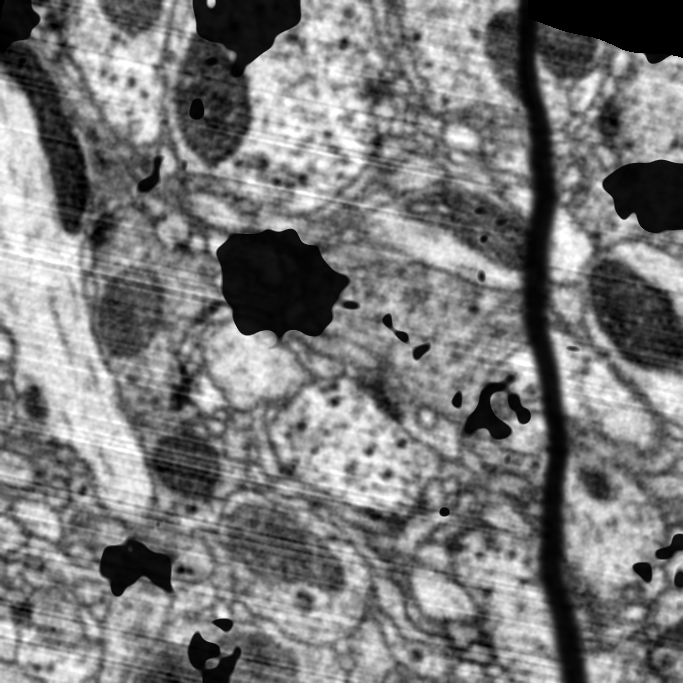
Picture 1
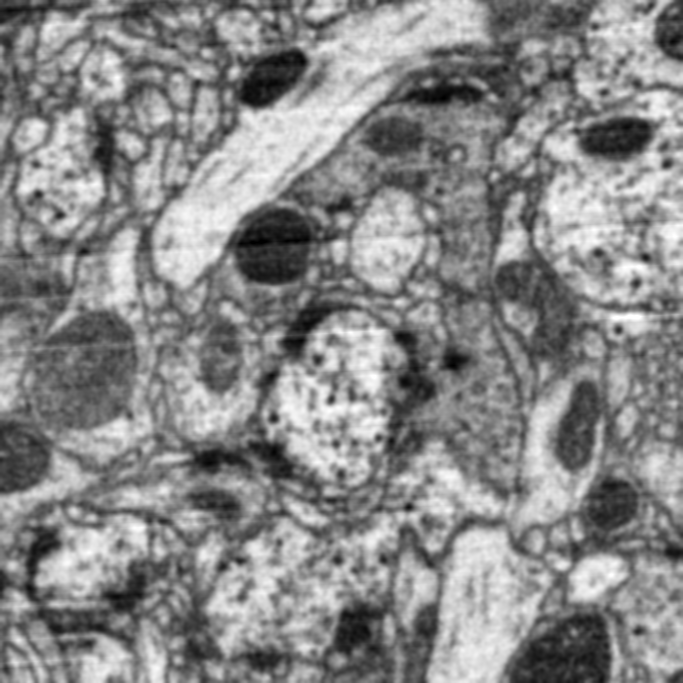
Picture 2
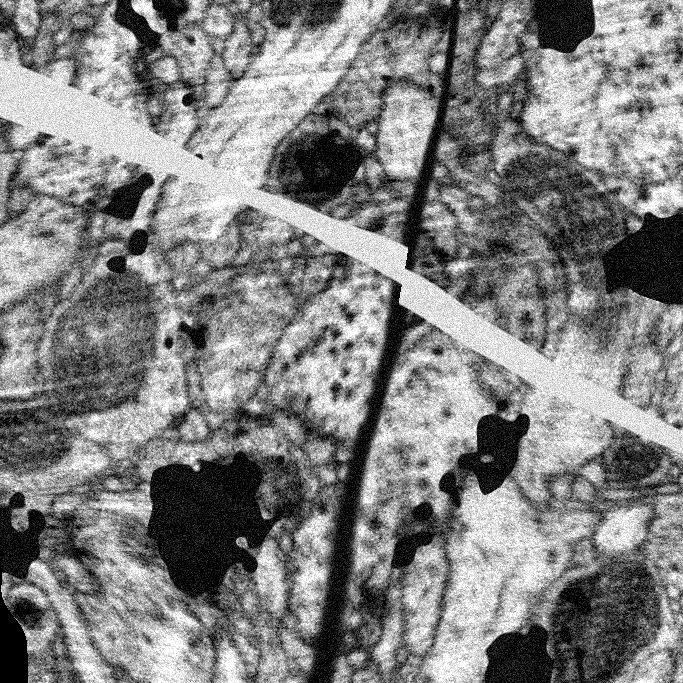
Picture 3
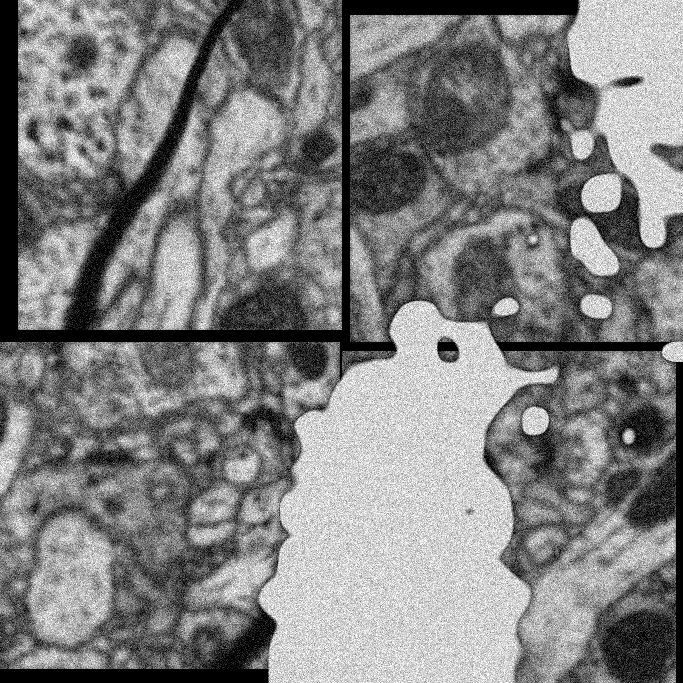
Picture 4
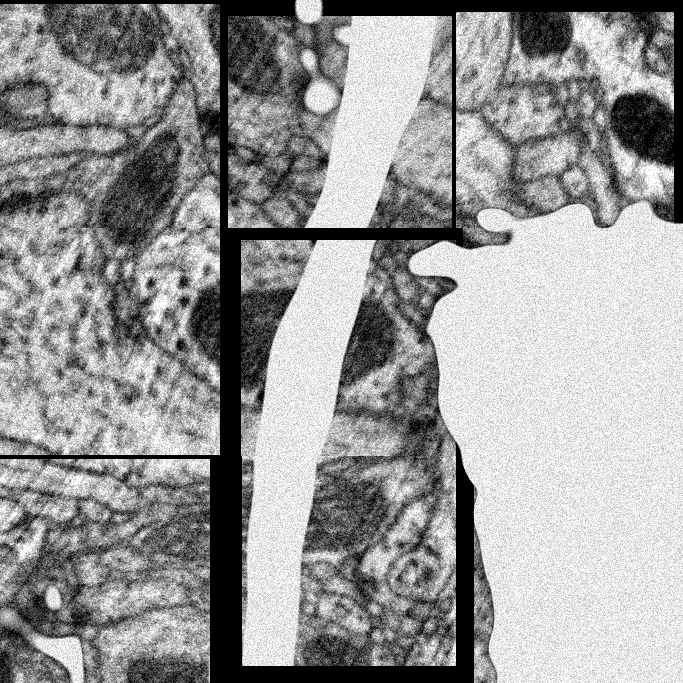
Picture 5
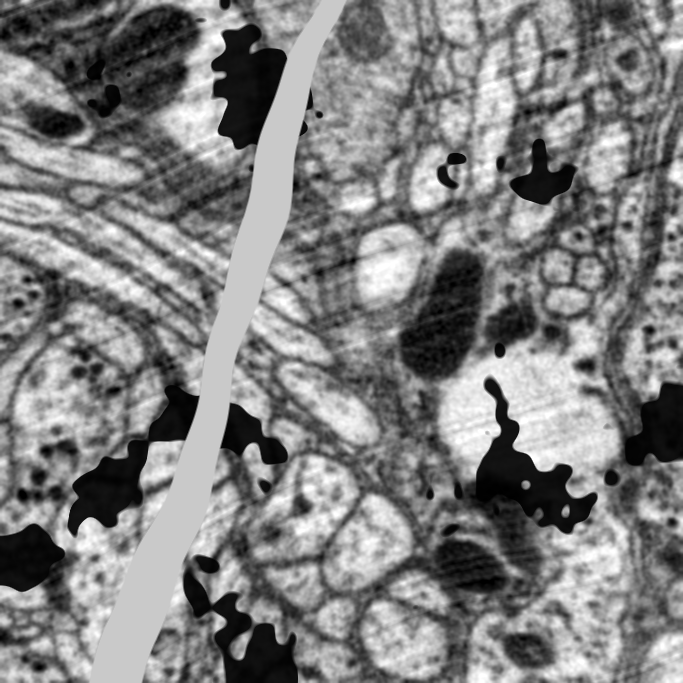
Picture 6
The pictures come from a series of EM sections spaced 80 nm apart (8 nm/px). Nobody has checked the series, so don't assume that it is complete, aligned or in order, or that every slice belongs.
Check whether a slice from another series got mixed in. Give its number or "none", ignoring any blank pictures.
6

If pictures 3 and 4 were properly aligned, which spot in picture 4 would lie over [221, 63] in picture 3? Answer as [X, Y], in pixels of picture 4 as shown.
[528, 541]

